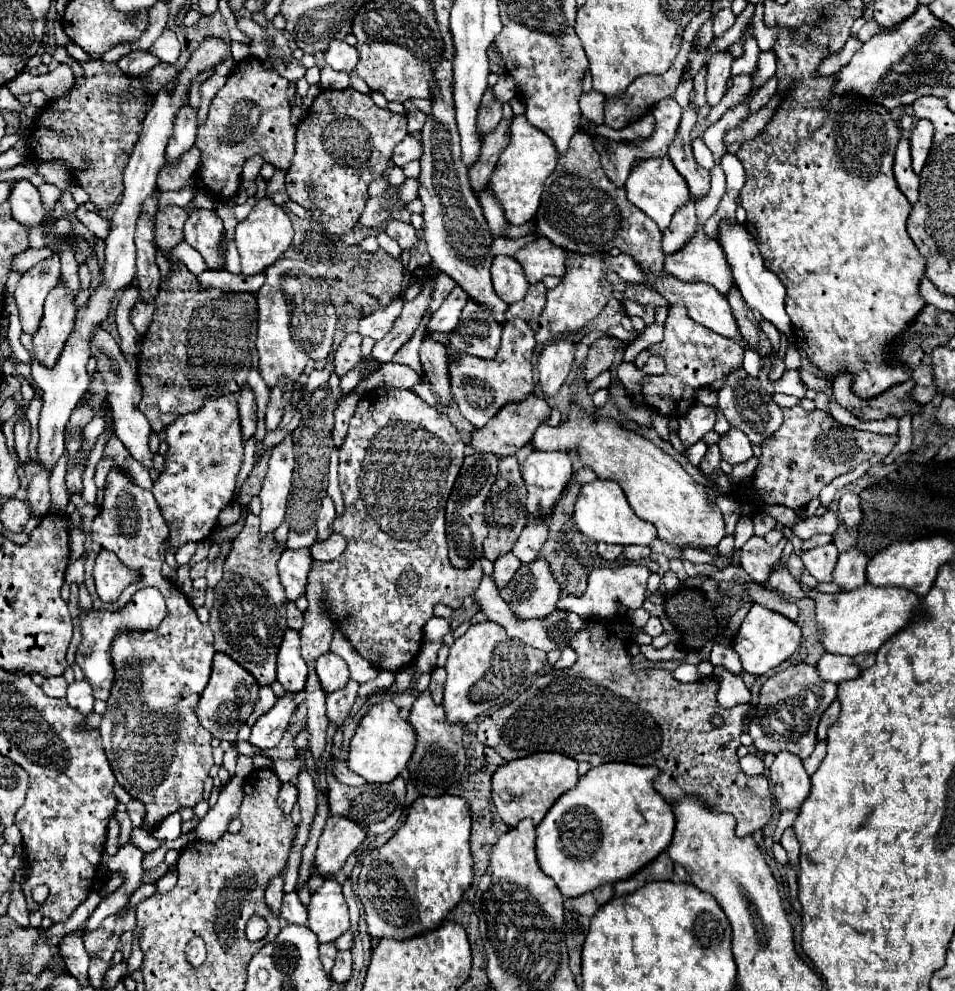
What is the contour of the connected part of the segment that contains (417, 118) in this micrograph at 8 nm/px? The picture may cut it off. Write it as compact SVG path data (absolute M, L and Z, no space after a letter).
M413 110L407 114L407 120L409 120L409 132L415 134L415 132L421 132L423 126L425 126L425 120L427 120L427 114L423 114L421 110Z

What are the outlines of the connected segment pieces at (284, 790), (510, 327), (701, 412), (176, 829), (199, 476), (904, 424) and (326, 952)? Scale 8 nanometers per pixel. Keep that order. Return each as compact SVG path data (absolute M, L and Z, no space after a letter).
M281 784L279 788L279 808L289 814L297 802L297 788L293 784Z
M521 318L509 320L503 330L503 340L499 346L499 354L493 360L475 358L467 354L449 354L449 380L451 380L451 394L455 404L459 406L459 412L473 424L473 426L485 426L501 406L505 406L511 400L523 400L527 398L535 384L533 384L533 358L535 350L535 338L527 322Z
M695 402L687 414L679 416L679 438L683 446L691 446L697 440L703 438L709 430L713 430L715 424L715 412L711 406L705 406L701 402Z
M179 812L175 814L169 814L165 816L153 830L149 830L149 834L161 842L169 842L169 840L175 840L181 836L181 816Z
M219 394L215 398L207 396L203 408L181 414L167 426L167 454L165 454L165 468L159 478L153 482L153 496L157 506L169 526L169 538L165 548L173 548L175 552L187 542L201 542L205 540L211 530L217 526L219 512L233 502L235 496L235 480L243 464L243 434L241 434L241 420L239 420L239 402L237 394Z
M907 414L899 420L897 432L899 440L891 453L885 457L883 464L887 465L893 463L899 456L909 452L913 440L912 418L913 416L911 414Z
M321 944L321 946L319 946L319 956L321 956L321 962L323 962L327 974L331 972L331 966L333 966L335 954L337 954L337 948L335 948L333 944Z

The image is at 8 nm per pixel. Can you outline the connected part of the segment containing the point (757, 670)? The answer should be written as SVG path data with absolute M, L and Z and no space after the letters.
M753 604L735 634L733 648L743 662L743 670L759 676L759 674L765 674L767 670L779 666L783 660L787 660L797 650L799 640L801 640L801 630L795 622L791 622L789 618L785 618L769 608Z

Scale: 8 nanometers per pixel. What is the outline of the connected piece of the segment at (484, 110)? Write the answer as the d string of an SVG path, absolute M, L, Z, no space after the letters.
M487 88L487 92L483 94L481 106L479 106L479 116L477 116L477 130L479 136L485 138L491 130L495 130L495 124L501 122L501 104L493 98L491 90Z

